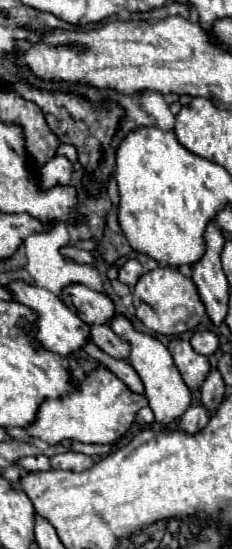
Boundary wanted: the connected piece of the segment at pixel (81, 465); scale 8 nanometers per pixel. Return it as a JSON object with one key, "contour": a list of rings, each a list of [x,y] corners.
{"contour":[[[68,451],[68,453],[60,453],[60,455],[50,457],[50,463],[52,463],[52,469],[86,471],[86,469],[90,469],[90,467],[96,463],[96,457],[90,457],[90,455],[84,455],[84,453]]]}

